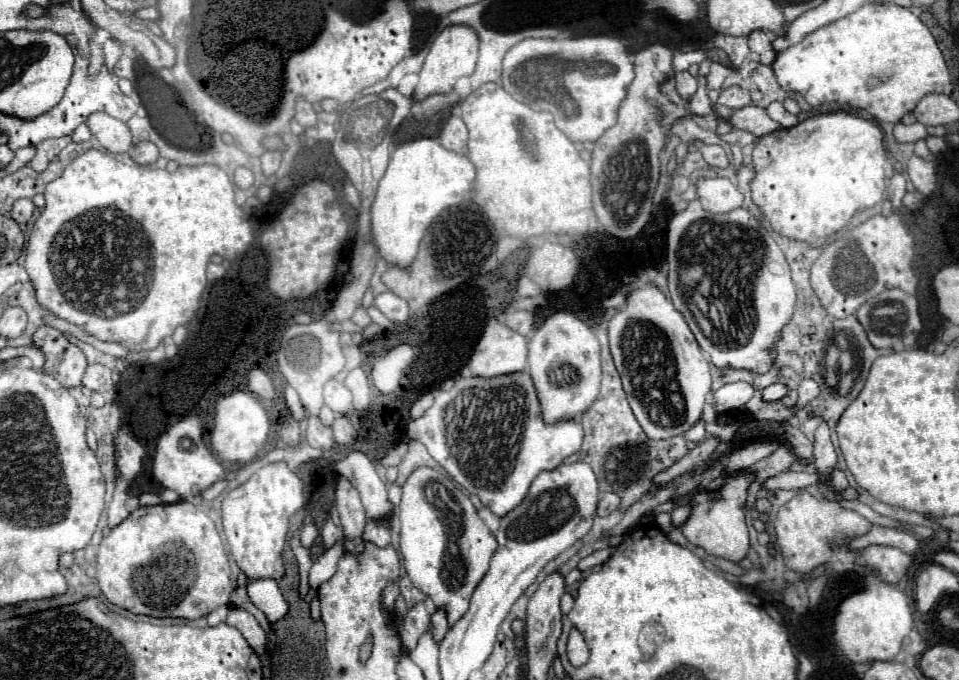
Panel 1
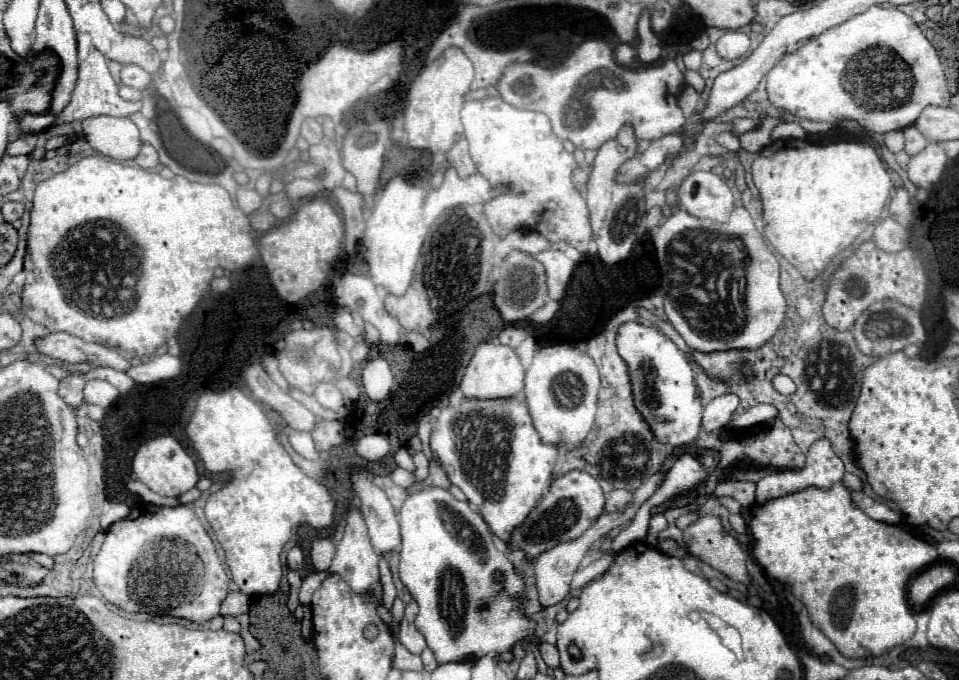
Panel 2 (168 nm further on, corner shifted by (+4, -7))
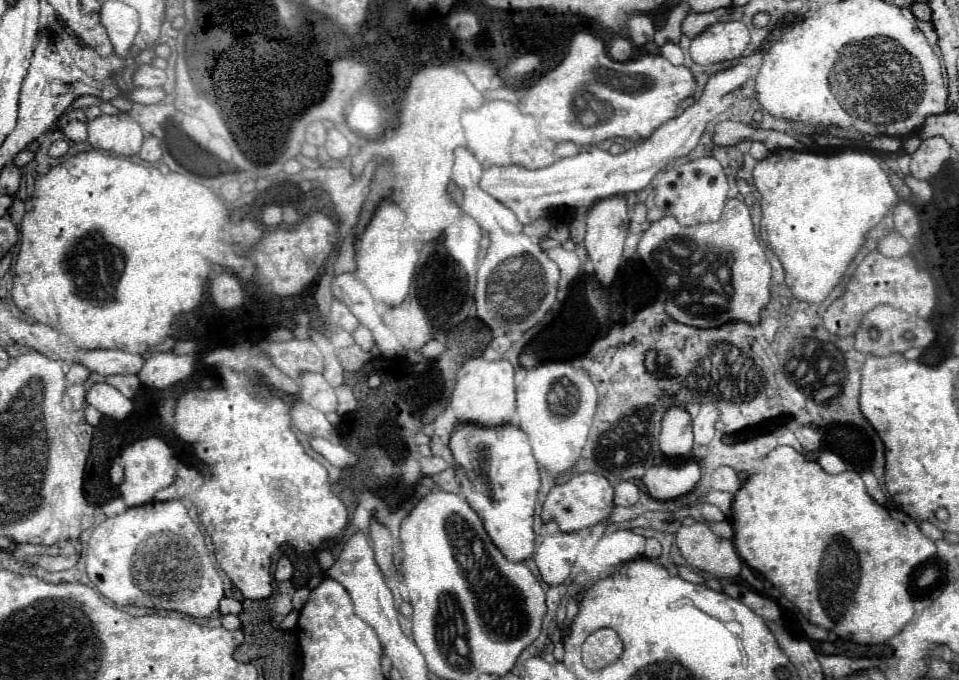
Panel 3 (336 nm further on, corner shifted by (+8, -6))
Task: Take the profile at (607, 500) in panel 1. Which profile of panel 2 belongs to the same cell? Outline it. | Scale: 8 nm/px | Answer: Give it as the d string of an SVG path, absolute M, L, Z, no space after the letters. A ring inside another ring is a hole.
M617 489L617 491L611 491L607 495L607 501L605 501L605 513L613 513L613 511L619 511L621 507L625 507L631 499L631 493L629 491L623 491L623 489Z

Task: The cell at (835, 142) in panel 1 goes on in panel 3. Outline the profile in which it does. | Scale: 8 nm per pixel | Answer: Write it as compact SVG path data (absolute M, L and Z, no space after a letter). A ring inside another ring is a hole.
M847 148L847 150L841 150L841 152L835 152L835 154L813 154L813 152L791 152L791 150L775 150L769 158L757 162L755 170L753 170L753 180L755 180L755 186L757 190L761 192L761 210L763 210L763 216L761 216L761 240L767 244L769 250L775 252L775 256L781 260L783 264L783 270L785 270L785 282L787 286L791 288L793 296L799 298L799 300L805 300L805 302L823 302L827 298L827 294L839 284L839 280L843 278L849 262L853 260L853 256L857 254L857 250L863 246L865 242L865 234L877 226L883 216L897 204L897 194L895 190L891 188L889 184L889 178L887 174L883 172L883 168L879 166L879 160L867 152L867 150L853 150L853 148Z

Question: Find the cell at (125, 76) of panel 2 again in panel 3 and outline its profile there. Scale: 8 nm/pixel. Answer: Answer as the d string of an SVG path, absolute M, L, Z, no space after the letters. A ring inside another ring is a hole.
M143 64L143 66L139 66L135 70L133 82L135 82L135 86L147 86L147 88L163 86L167 82L167 72L159 70L159 68L151 66L151 64Z

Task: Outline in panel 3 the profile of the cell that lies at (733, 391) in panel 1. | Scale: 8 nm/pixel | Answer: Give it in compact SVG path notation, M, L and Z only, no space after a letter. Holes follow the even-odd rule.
M703 404L699 414L693 418L693 434L695 444L709 444L715 436L715 422L717 422L717 408L713 404Z

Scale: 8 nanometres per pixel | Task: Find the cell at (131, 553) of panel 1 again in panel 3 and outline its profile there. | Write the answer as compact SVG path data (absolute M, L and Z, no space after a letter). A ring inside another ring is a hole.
M179 500L149 502L133 506L119 516L105 518L91 532L85 546L85 566L89 580L101 592L103 602L135 618L141 618L144 610L177 610L193 618L207 618L217 612L219 600L223 598L223 580L209 560L199 528Z

